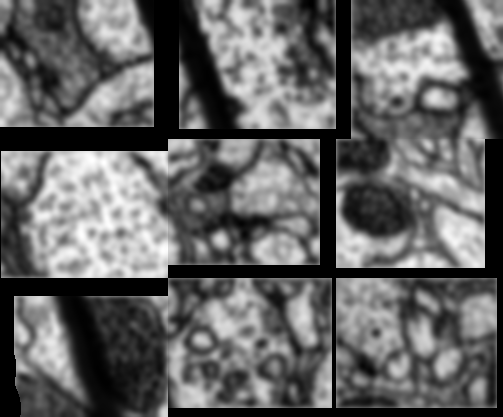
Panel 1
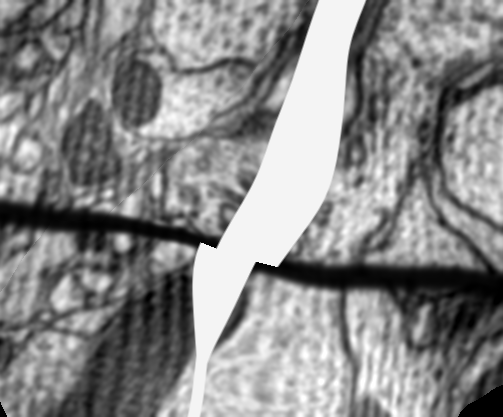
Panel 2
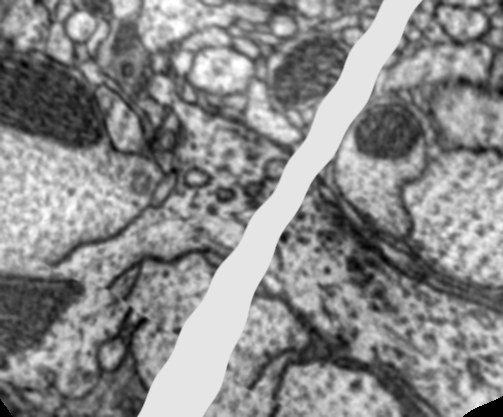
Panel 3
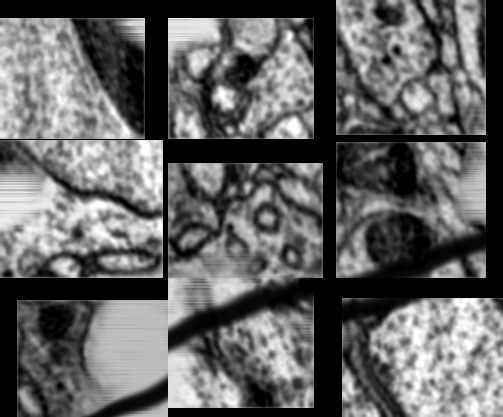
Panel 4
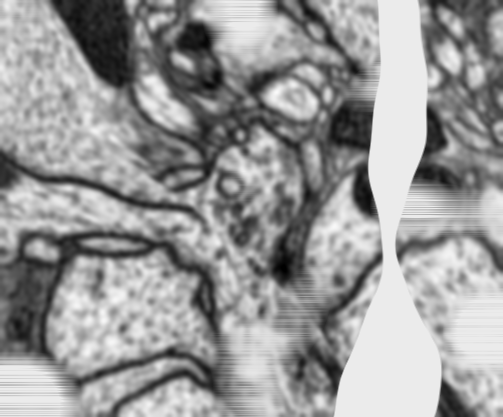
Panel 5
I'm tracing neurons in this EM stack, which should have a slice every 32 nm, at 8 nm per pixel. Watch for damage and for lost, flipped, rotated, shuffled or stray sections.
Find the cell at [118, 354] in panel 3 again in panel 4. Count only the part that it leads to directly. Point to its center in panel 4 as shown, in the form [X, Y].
[67, 267]

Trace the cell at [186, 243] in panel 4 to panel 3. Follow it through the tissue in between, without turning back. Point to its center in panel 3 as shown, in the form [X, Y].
[163, 189]

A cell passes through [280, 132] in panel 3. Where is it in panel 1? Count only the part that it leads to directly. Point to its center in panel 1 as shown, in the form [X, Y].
[297, 309]

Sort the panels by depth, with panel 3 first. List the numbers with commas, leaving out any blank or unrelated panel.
3, 1, 5, 2, 4

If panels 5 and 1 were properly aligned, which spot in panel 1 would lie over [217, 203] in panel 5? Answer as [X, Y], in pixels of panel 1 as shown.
[185, 361]

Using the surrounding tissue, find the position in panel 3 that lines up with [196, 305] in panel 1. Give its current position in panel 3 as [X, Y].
[172, 159]

